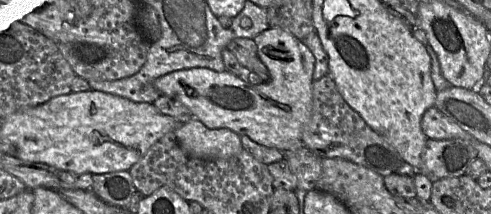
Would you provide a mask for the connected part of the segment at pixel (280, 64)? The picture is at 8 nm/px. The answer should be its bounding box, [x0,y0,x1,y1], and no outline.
[154,28,315,152]

